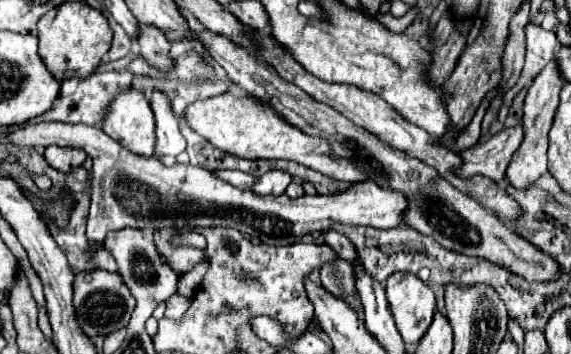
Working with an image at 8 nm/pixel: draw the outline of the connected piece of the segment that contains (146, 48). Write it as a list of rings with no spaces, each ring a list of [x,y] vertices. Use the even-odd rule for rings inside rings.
[[[140,24],[138,44],[140,44],[142,58],[148,60],[152,66],[156,66],[160,70],[172,68],[172,58],[168,56],[170,42],[166,40],[166,36],[160,28],[150,28],[150,24]]]

